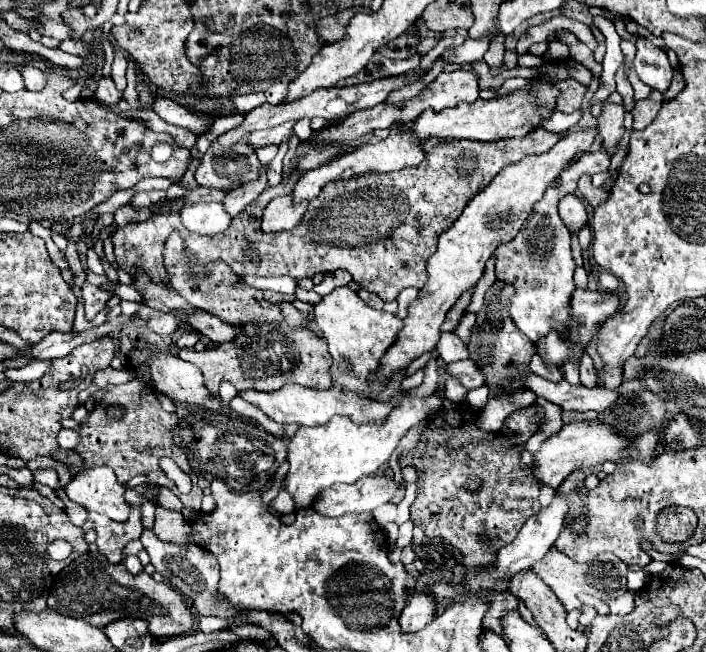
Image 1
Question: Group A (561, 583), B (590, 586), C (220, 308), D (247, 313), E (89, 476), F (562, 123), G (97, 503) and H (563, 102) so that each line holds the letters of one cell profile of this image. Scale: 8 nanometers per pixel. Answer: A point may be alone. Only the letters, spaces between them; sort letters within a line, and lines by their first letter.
A B
C D
E G
F
H

